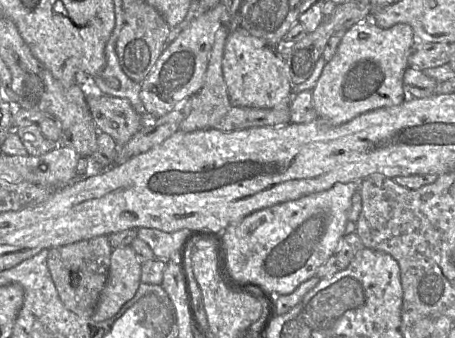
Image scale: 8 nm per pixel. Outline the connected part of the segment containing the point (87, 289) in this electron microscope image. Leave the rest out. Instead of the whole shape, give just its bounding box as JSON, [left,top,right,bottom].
[47,235,113,317]

